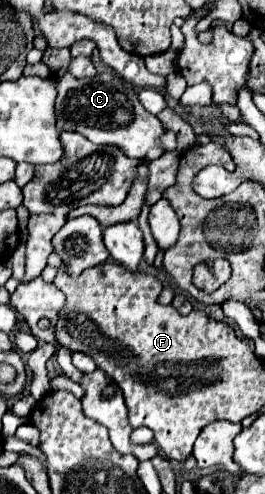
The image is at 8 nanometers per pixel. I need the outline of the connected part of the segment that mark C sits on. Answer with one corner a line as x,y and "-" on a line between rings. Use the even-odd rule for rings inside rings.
66,72
64,76
60,76
56,80
56,104
54,104
54,112
56,112
56,122
58,122
58,130
70,130
70,132
78,132
82,134
86,140
90,140
92,144
100,144
100,146
116,146
120,148
126,156
130,158
138,158
138,160
154,160
162,156
162,144
160,144
160,136
164,132
160,120
152,114
148,114
146,110
142,110
140,102
138,102
138,92
134,90
134,86
130,86
126,80
122,80
120,76
112,74
112,72
100,72
92,78
74,78
70,72

